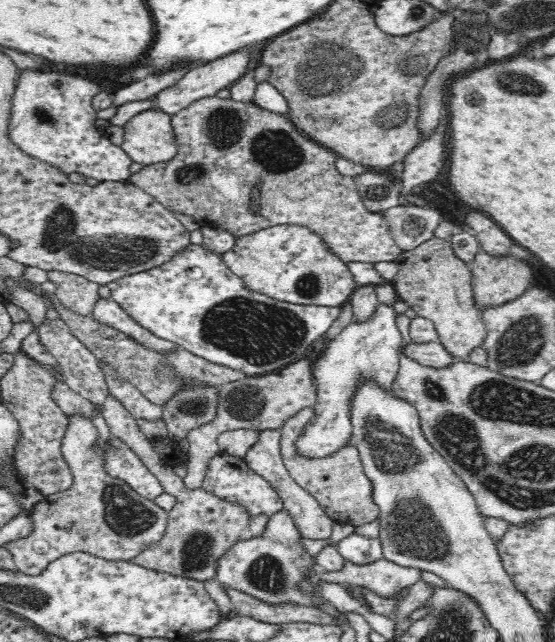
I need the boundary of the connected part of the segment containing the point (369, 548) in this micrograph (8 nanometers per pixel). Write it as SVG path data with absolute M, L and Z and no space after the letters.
M352 533L350 536L342 538L335 546L344 561L351 562L356 566L366 566L383 559L382 545L378 538L370 539Z

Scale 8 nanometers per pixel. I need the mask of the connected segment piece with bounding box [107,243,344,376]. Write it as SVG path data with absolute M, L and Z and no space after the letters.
M192 243L174 253L170 260L160 266L118 278L107 286L111 297L142 328L197 357L241 370L247 376L263 376L304 359L312 344L323 336L344 310L344 305L329 307L292 304L254 292L224 264L220 254L208 250L204 245Z

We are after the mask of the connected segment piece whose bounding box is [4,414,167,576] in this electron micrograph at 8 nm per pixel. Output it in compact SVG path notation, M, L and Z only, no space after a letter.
M85 414L68 415L68 428L62 438L62 457L69 465L72 472L73 484L65 492L46 496L34 510L30 517L34 519L34 532L28 538L20 538L4 545L9 548L14 556L16 567L20 572L28 576L40 576L50 562L66 554L87 553L96 558L106 561L130 561L134 556L138 556L142 550L146 550L151 545L162 538L167 525L167 512L158 507L153 501L142 498L134 490L130 489L123 481L118 481L108 477L103 469L103 459L105 448L94 451L94 442L98 438L96 426L93 420Z

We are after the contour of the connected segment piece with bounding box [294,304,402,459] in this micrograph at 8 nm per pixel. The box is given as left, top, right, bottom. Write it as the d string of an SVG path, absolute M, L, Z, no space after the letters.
M386 305L378 308L364 322L351 322L332 342L325 347L311 364L311 374L316 385L316 402L312 406L314 415L294 440L298 457L302 459L324 459L340 453L353 444L352 400L358 388L373 382L378 388L391 390L395 379L402 332L396 327L394 311Z

